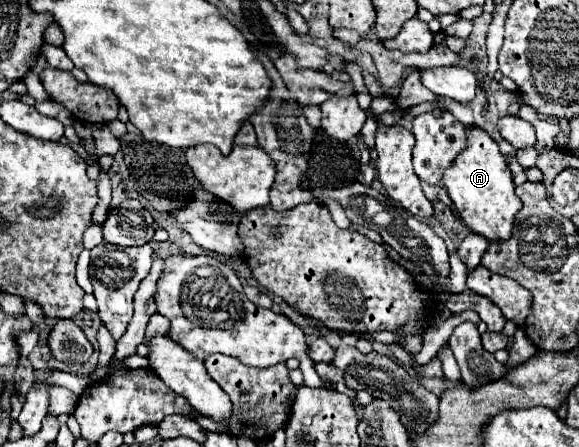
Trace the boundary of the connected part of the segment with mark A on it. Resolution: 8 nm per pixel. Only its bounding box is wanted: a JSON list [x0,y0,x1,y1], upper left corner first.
[443,126,521,240]

